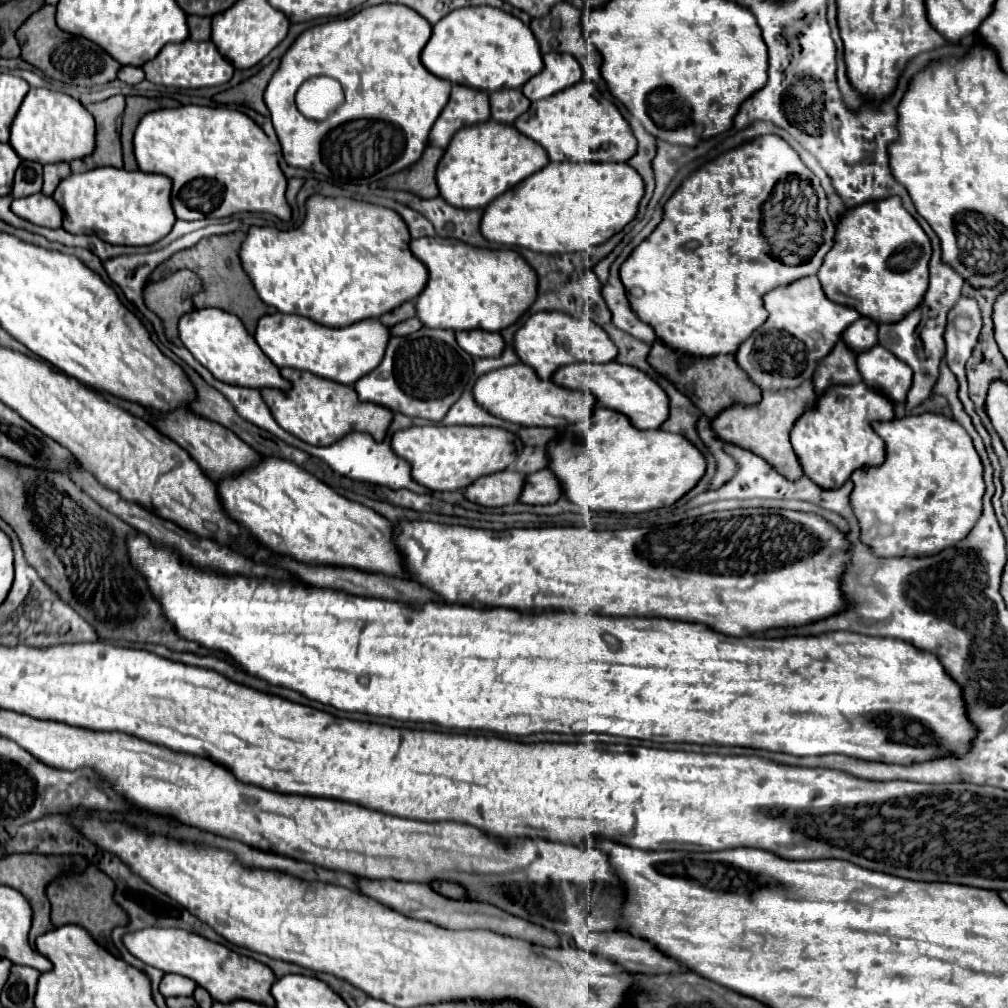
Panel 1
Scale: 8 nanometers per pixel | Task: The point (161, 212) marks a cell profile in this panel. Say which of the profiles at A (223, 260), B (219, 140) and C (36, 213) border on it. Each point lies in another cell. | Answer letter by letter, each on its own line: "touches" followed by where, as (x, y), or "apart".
A: apart
B: touches (170, 189)
C: touches (58, 208)

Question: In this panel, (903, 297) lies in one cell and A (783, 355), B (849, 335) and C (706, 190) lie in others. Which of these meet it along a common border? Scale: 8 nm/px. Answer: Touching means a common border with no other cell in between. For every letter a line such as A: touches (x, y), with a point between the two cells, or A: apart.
A: touches (834, 301)
B: touches (870, 319)
C: touches (828, 251)

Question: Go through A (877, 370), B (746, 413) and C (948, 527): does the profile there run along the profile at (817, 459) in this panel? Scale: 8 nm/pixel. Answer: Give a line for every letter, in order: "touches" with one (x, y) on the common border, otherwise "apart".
A: touches (877, 391)
B: touches (790, 439)
C: touches (884, 444)

